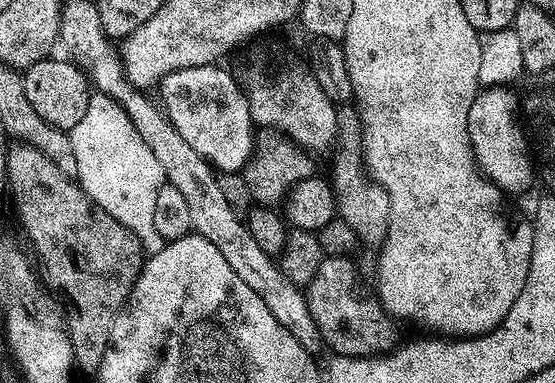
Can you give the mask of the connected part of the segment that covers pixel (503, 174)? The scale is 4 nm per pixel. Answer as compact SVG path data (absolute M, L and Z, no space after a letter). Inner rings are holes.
M505 85L482 88L471 103L471 115L467 115L467 131L477 165L490 183L505 195L525 193L532 187L533 177L535 181L535 157L529 154L531 141L519 116L519 97L517 101L516 95L509 89L512 88Z

